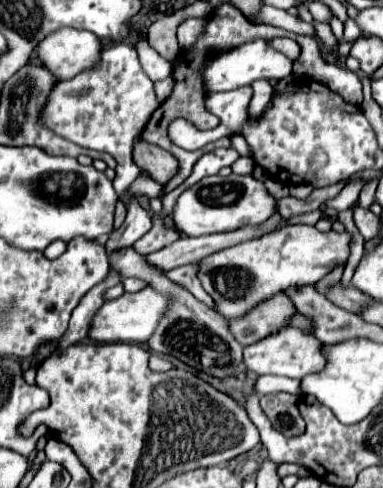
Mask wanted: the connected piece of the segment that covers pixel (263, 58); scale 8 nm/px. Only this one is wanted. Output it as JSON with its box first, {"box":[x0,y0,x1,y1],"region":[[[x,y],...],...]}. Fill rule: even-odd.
{"box":[203,39,293,91],"region":[[[251,39],[247,43],[233,47],[227,53],[215,55],[215,59],[207,63],[207,67],[203,71],[203,79],[205,79],[207,91],[231,91],[231,89],[239,89],[243,85],[251,85],[257,79],[279,81],[279,79],[289,77],[291,71],[293,71],[293,61],[287,55],[283,55],[281,51],[273,49],[269,45],[269,39]]]}

